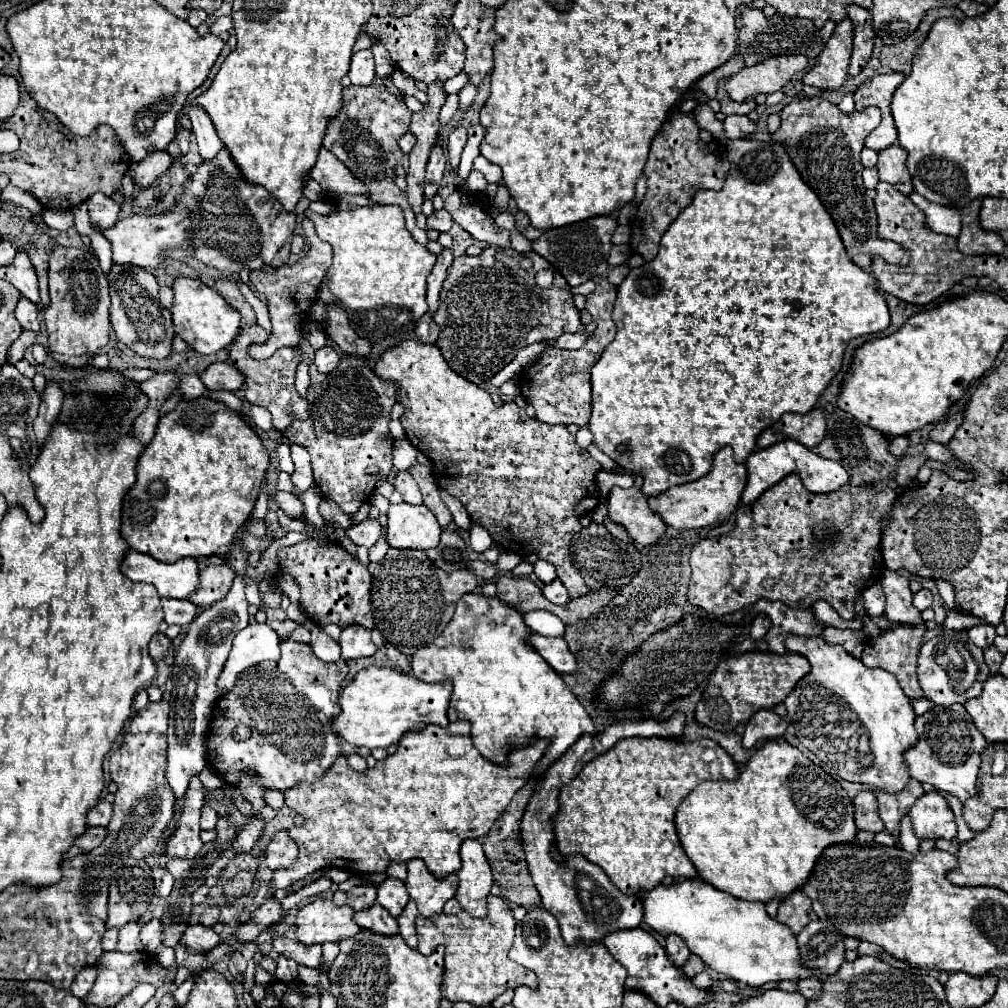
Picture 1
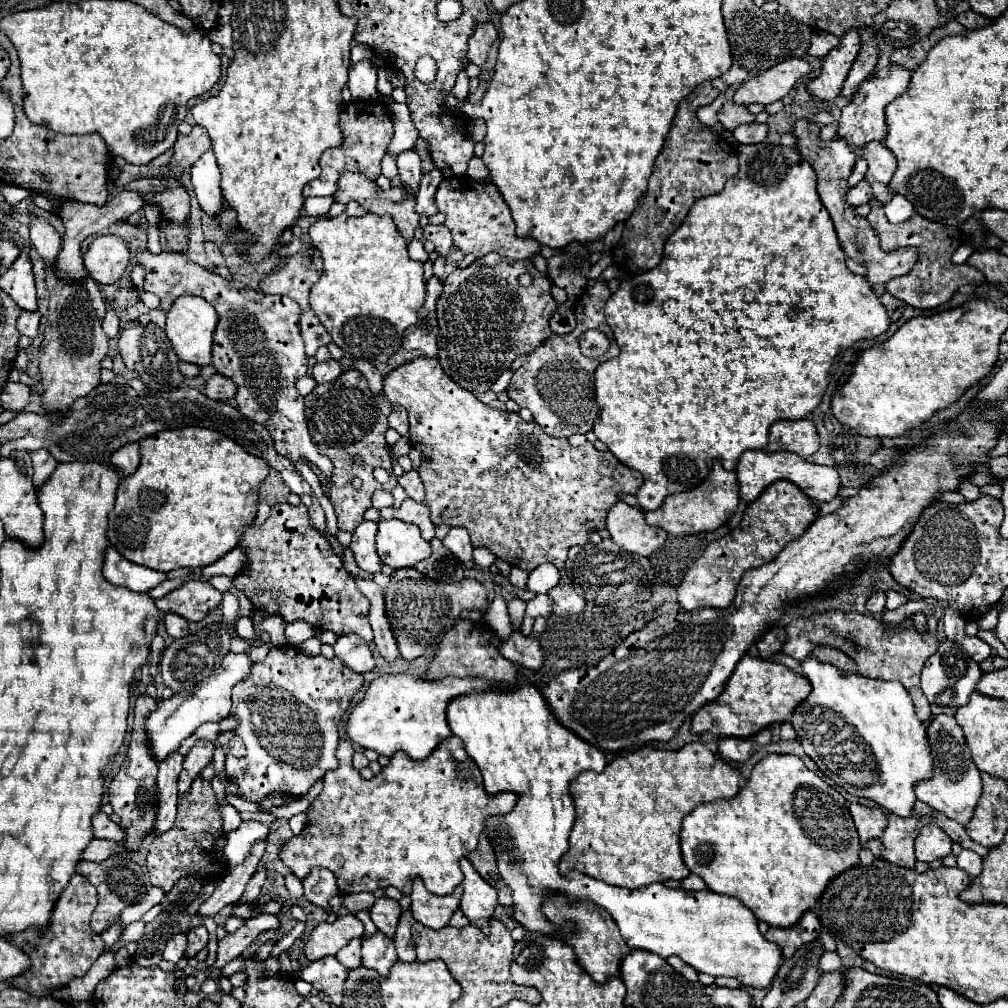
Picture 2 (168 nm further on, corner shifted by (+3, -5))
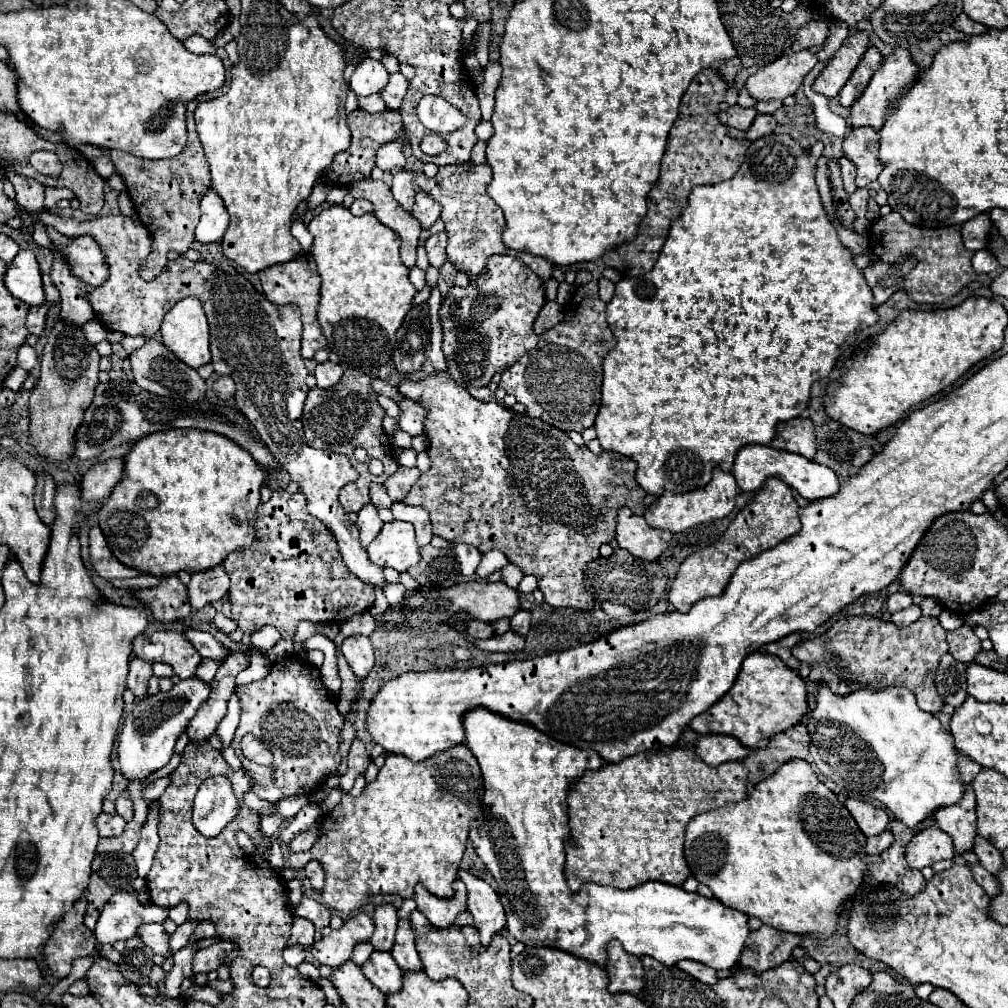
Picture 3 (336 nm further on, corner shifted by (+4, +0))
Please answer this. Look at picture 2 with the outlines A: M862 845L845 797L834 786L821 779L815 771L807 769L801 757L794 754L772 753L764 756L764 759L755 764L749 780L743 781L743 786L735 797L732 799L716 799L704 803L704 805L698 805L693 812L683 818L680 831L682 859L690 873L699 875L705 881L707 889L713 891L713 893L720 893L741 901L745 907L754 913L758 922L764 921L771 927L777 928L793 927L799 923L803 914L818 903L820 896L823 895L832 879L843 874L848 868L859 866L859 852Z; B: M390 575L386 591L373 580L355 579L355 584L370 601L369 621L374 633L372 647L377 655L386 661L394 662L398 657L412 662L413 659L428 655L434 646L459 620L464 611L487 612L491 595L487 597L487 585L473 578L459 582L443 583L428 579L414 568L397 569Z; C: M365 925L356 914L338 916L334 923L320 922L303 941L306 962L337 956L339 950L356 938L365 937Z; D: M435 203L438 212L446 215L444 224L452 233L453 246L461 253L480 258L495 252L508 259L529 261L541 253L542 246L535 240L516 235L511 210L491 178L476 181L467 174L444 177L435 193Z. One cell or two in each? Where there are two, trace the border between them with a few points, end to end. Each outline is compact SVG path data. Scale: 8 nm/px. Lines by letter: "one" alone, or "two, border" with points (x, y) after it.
A: one
B: two, border (384, 592), (385, 614), (400, 656)
C: one
D: one

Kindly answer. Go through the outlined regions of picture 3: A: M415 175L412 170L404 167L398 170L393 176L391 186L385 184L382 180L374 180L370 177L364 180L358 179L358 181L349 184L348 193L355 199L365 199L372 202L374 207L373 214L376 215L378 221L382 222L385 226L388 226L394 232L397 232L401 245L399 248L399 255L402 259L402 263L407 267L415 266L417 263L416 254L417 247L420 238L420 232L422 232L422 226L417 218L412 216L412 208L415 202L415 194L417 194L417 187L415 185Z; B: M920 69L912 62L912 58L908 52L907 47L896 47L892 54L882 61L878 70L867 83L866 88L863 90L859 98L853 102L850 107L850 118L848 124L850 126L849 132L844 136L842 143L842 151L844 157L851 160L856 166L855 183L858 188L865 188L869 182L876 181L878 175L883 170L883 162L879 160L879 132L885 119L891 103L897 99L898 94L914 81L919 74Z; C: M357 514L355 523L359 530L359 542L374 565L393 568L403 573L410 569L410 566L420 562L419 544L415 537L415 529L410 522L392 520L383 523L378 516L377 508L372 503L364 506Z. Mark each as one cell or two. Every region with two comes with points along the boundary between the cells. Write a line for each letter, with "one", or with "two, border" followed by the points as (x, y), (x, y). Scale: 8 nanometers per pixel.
A: two, border (391, 186), (391, 194), (395, 200), (410, 212)
B: two, border (850, 129), (868, 125), (876, 133)
C: two, border (383, 523), (375, 536), (367, 548)

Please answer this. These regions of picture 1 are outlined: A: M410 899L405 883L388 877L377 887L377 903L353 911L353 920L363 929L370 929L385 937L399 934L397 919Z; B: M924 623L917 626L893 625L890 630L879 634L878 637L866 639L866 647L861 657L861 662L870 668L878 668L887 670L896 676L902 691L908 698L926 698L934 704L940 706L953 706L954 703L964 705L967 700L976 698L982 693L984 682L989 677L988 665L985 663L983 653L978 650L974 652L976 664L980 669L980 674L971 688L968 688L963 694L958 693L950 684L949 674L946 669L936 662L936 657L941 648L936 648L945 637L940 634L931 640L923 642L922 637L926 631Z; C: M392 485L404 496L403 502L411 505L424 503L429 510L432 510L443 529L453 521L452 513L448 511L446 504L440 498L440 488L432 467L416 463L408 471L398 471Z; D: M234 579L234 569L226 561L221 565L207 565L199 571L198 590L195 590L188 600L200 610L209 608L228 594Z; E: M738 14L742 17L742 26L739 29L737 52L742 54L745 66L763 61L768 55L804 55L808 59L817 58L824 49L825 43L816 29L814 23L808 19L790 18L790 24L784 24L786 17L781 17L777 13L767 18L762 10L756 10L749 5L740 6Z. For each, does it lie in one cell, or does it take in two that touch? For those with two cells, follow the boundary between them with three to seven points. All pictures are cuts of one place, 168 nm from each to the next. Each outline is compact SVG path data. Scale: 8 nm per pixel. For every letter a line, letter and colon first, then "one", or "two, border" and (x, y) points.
A: two, border (377, 904), (387, 909), (397, 918)
B: two, border (923, 642), (918, 650), (915, 667), (917, 682), (923, 697)
C: two, border (409, 471), (418, 486), (423, 502)
D: one
E: one

